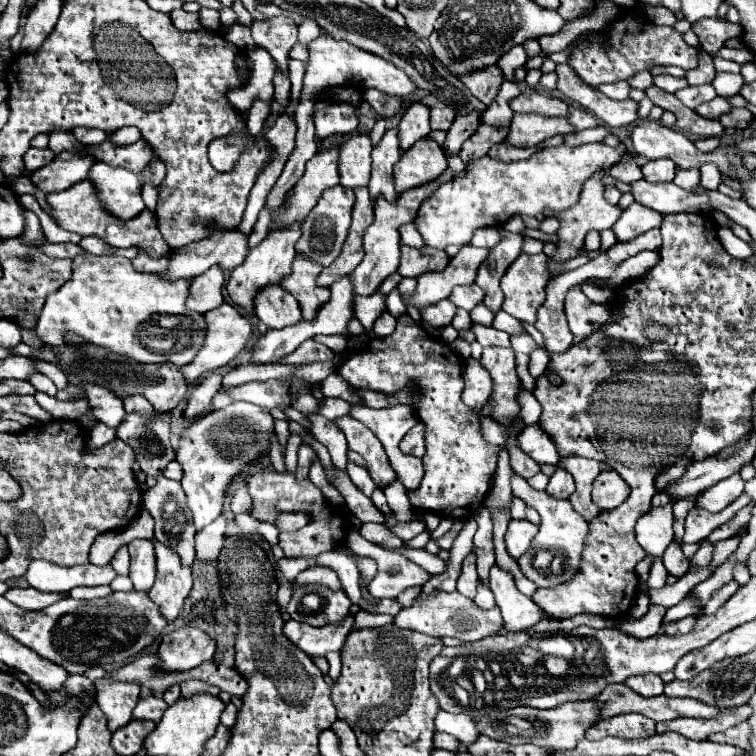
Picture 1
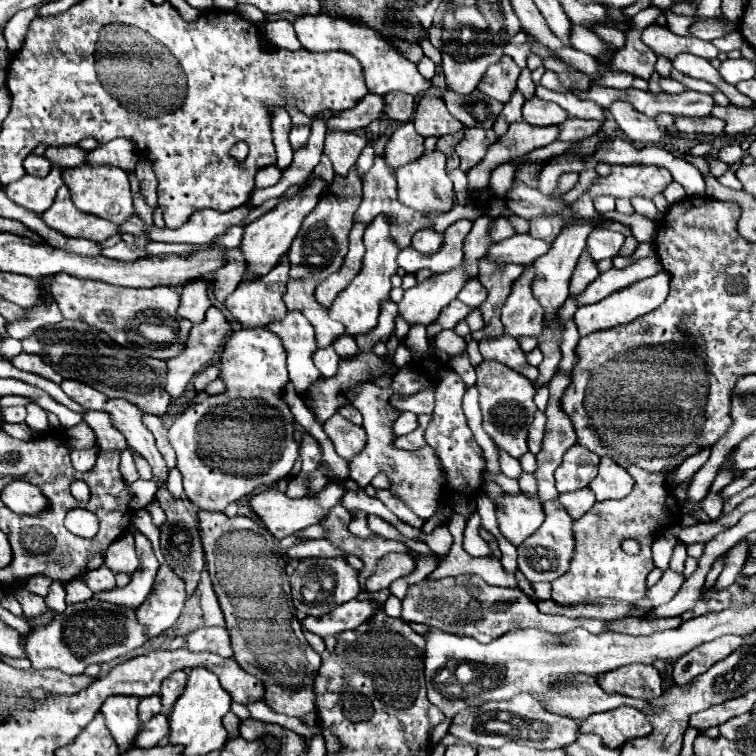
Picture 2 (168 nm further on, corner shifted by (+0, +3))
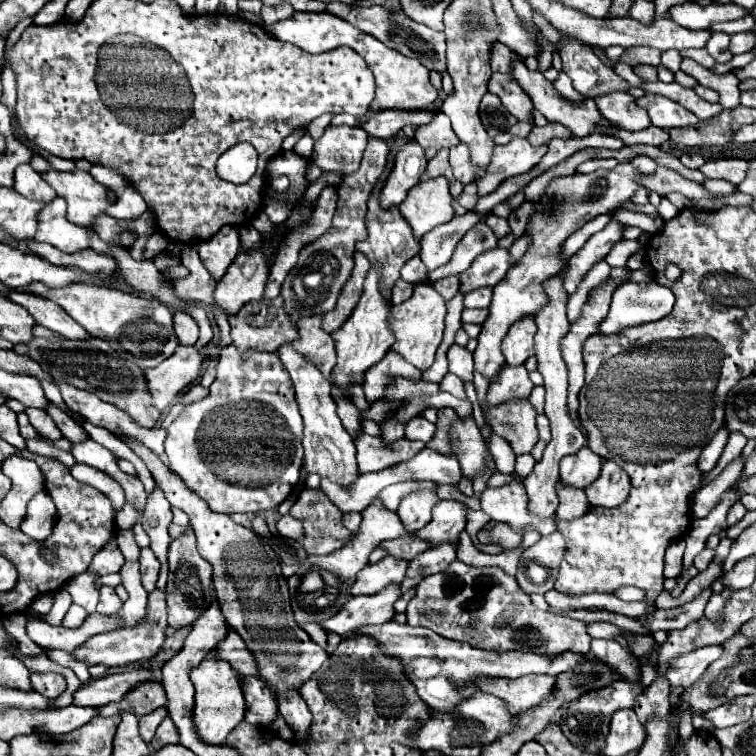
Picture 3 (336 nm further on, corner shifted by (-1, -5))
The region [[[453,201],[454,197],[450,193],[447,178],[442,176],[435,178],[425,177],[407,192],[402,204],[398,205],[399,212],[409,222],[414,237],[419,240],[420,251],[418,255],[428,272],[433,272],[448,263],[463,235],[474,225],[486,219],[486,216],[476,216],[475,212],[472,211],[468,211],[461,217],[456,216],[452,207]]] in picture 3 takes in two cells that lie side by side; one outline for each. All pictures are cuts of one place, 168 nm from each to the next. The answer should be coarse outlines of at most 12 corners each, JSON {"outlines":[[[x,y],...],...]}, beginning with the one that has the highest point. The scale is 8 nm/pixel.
{"outlines":[[[425,177],[398,208],[414,237],[456,216],[447,178]],[[468,211],[420,237],[428,272],[448,263],[463,235],[486,216]]]}

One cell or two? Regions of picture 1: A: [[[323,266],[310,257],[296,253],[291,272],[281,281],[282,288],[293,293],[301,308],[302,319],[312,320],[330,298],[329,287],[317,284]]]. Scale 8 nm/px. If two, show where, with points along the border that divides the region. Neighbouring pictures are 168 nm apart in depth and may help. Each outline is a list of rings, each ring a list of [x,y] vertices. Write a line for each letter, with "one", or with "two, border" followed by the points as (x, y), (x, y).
A: one

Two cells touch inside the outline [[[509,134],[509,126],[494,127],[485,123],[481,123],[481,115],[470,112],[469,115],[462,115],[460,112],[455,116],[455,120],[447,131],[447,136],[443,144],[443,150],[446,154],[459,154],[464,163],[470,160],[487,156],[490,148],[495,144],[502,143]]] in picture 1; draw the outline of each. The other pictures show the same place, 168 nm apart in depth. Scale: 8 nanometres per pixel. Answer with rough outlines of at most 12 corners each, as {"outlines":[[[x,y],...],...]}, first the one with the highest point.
{"outlines":[[[460,112],[447,131],[446,154],[459,154],[481,124],[481,115]],[[481,123],[462,144],[464,163],[487,156],[502,143],[509,126]]]}

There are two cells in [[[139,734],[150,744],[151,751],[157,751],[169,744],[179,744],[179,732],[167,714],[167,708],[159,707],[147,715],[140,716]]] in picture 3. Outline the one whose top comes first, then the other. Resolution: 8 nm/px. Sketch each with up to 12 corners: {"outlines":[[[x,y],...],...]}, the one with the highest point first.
{"outlines":[[[166,706],[140,716],[138,729],[150,744],[160,723],[168,716]],[[166,716],[150,742],[151,751],[179,744],[179,732]]]}

